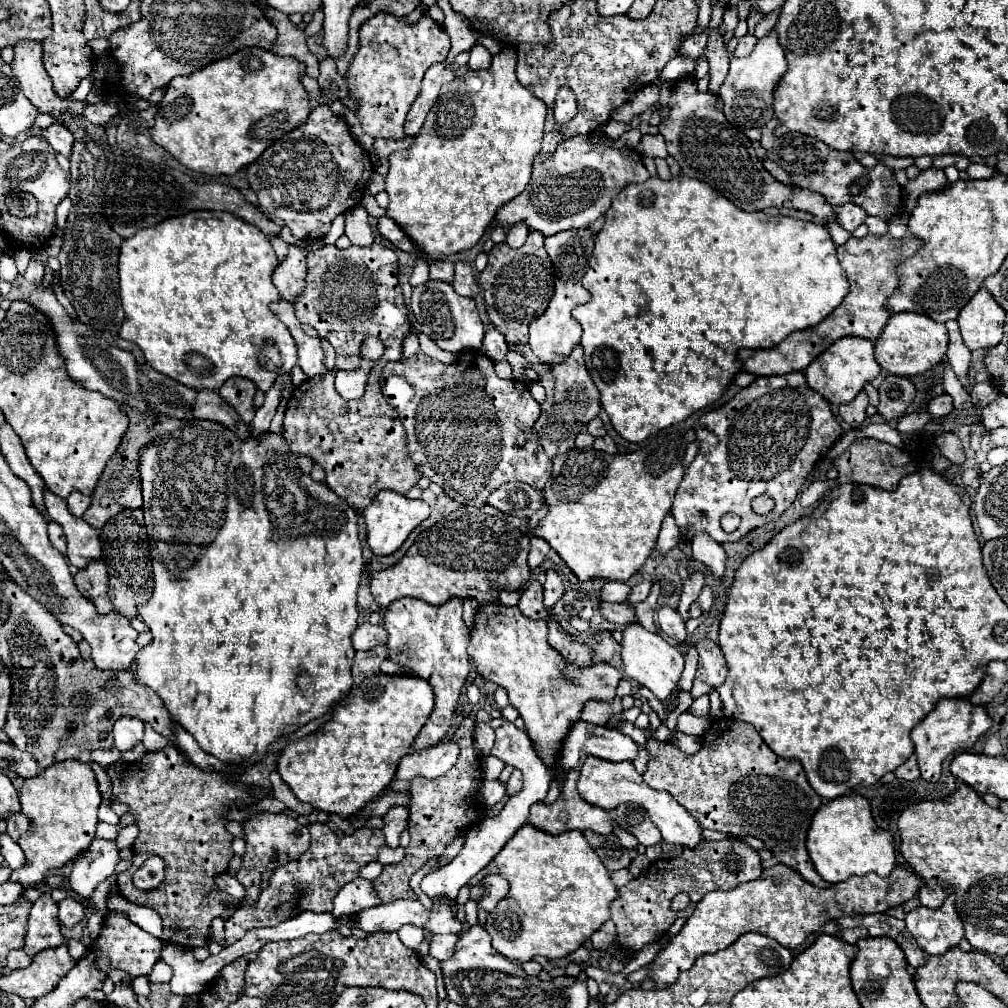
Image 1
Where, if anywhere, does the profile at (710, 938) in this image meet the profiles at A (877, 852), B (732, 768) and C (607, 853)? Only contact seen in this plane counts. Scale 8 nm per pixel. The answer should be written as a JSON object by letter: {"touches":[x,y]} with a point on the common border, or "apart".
{"A":{"touches":[865,874]},"B":{"touches":[802,875]},"C":"apart"}

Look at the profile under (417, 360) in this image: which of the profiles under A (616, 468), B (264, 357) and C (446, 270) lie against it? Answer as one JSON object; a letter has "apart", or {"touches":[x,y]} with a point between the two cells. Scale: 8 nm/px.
{"A":{"touches":[549,476]},"B":"apart","C":"apart"}

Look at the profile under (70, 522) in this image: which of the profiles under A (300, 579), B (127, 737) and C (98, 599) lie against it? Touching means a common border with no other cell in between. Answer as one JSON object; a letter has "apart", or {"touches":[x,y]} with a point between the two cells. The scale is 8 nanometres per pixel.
{"A":{"touches":[88,523]},"B":"apart","C":{"touches":[89,561]}}

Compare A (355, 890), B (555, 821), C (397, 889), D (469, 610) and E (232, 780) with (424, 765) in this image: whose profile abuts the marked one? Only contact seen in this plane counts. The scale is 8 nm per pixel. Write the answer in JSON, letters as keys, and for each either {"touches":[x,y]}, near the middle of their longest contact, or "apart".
{"A":"apart","B":"apart","C":{"touches":[448,769]},"D":"apart","E":"apart"}

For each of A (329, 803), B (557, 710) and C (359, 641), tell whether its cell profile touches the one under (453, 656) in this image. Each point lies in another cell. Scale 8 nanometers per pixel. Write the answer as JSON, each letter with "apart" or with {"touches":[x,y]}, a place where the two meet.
{"A":{"touches":[432,707]},"B":{"touches":[466,648]},"C":{"touches":[386,631]}}

